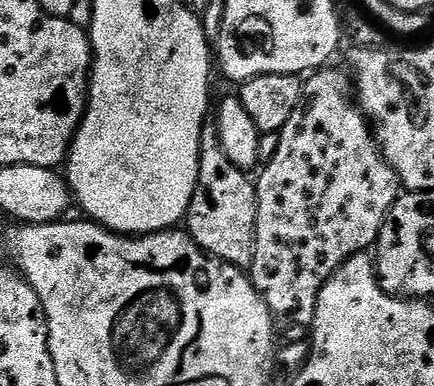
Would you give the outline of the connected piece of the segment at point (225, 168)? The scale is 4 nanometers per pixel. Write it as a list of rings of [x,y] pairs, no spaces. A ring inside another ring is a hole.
[[[204,126],[203,137],[199,140],[197,185],[185,216],[185,230],[192,241],[208,255],[240,269],[250,268],[251,258],[255,252],[255,218],[257,217],[255,183],[247,179],[250,179],[248,172],[237,169],[237,165],[233,165],[233,161],[225,157],[225,149],[221,149],[219,132],[214,126]]]

